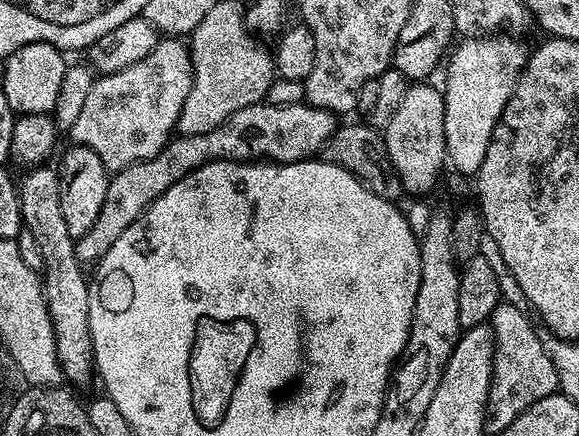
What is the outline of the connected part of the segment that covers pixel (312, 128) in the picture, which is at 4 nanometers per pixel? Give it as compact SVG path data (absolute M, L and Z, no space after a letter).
M258 103L243 107L243 111L235 111L235 115L215 127L215 131L190 137L174 136L159 155L146 161L136 161L134 165L118 169L110 176L107 195L103 199L103 211L99 211L95 227L91 227L87 235L76 238L78 259L83 263L100 261L103 255L107 255L115 239L119 239L119 235L123 235L123 231L127 231L131 223L141 218L141 212L160 193L179 183L179 179L183 179L200 165L205 165L208 161L231 160L257 163L264 159L266 162L282 165L292 161L308 161L324 150L338 124L338 114L317 109L308 103L291 107Z

